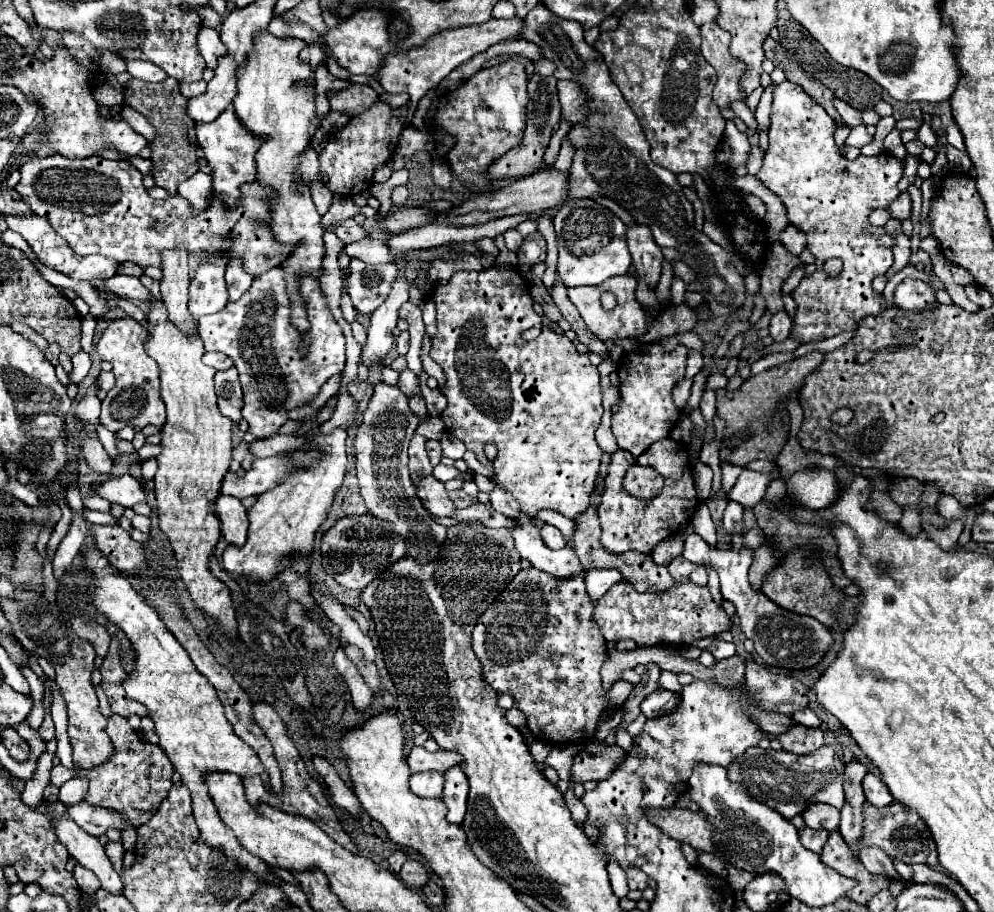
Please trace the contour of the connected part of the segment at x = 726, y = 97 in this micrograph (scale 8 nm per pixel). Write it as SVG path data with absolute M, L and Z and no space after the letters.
M715 22L701 26L701 54L717 70L717 84L713 88L713 102L719 108L729 108L731 100L743 100L739 90L739 76L745 66L729 54L729 34Z

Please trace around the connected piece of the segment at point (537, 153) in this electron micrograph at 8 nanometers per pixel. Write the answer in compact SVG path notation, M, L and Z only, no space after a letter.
M535 74L529 80L529 104L527 104L527 126L525 126L525 134L519 146L515 146L513 150L509 150L507 154L503 154L503 158L495 160L489 168L487 168L487 176L491 176L493 180L505 180L505 178L519 178L519 176L529 176L533 174L537 168L541 168L543 164L543 154L547 150L549 138L553 134L553 126L559 124L561 120L561 108L559 108L559 98L557 98L557 78L555 76L539 76Z

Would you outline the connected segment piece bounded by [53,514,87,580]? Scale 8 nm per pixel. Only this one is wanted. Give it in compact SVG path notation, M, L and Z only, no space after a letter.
M73 514L73 520L71 520L71 528L67 532L67 536L63 538L63 542L59 544L57 552L55 552L55 558L53 558L53 572L55 572L55 578L63 578L65 570L71 566L73 562L73 556L77 556L83 540L85 540L85 534L87 534L87 522L83 516L79 514Z

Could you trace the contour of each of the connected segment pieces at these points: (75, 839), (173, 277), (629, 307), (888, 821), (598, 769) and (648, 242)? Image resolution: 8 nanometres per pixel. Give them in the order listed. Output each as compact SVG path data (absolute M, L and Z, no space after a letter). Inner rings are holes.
M63 814L61 818L55 818L55 830L59 840L69 850L69 854L83 868L91 870L99 878L103 890L111 894L123 894L123 882L115 872L115 868L111 866L111 860L107 858L99 838L81 830L75 822L71 822L71 818L67 818L67 814Z
M183 246L163 252L161 266L161 296L169 310L171 322L183 332L195 332L197 326L187 310L187 288L189 288L189 254Z
M623 274L619 278L609 278L607 282L601 282L599 286L577 286L577 288L569 288L567 296L575 304L575 308L579 310L579 314L585 320L587 328L599 340L631 338L631 336L641 336L641 334L647 332L647 326L645 326L647 310L635 298L635 278L631 274ZM603 292L611 292L617 298L617 306L613 310L603 310L603 306L601 306L601 294Z
M865 802L863 816L865 816L865 834L861 842L865 846L883 848L889 858L899 858L905 864L917 864L917 862L925 862L929 852L935 850L935 840L931 838L931 832L927 830L927 824L923 822L923 818L915 810L907 810L899 802L893 802L891 806L885 806L883 810Z
M593 740L587 748L573 758L571 766L571 782L587 782L587 780L603 780L611 774L611 770L625 758L625 750L617 744L607 744L603 740Z
M631 224L627 228L627 244L633 256L633 264L637 268L637 276L643 278L649 284L649 288L655 288L661 276L663 254L651 238L651 230L647 230L647 226Z

